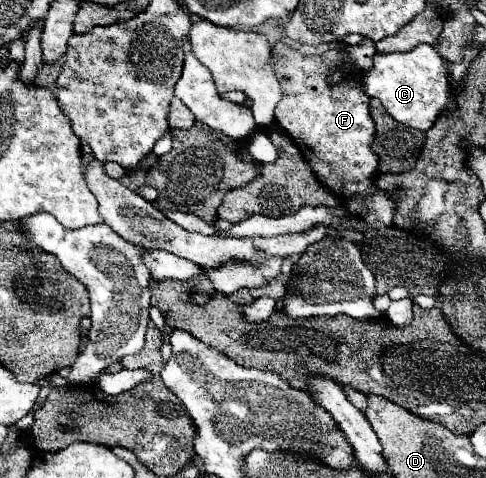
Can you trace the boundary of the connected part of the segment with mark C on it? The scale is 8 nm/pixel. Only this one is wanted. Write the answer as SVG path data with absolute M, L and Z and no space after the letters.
M419 44L415 50L409 52L393 52L393 54L375 54L373 68L361 76L363 90L371 96L381 100L383 108L395 118L397 122L427 132L435 120L455 110L455 98L449 86L449 64L433 46Z

